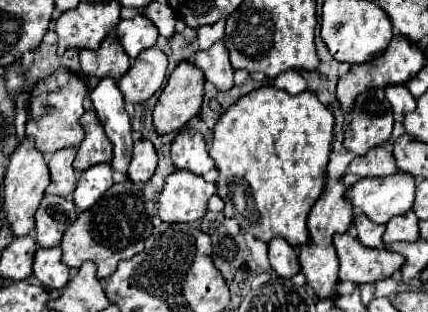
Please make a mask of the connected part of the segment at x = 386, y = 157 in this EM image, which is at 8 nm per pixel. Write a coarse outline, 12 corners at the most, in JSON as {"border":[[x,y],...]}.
{"border":[[379,146],[355,156],[349,172],[361,178],[399,172],[393,152]]}

